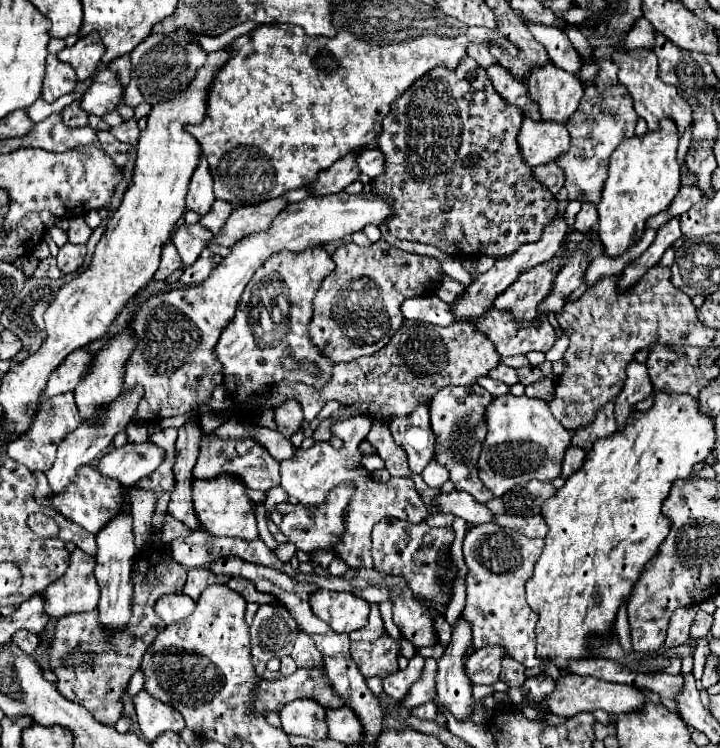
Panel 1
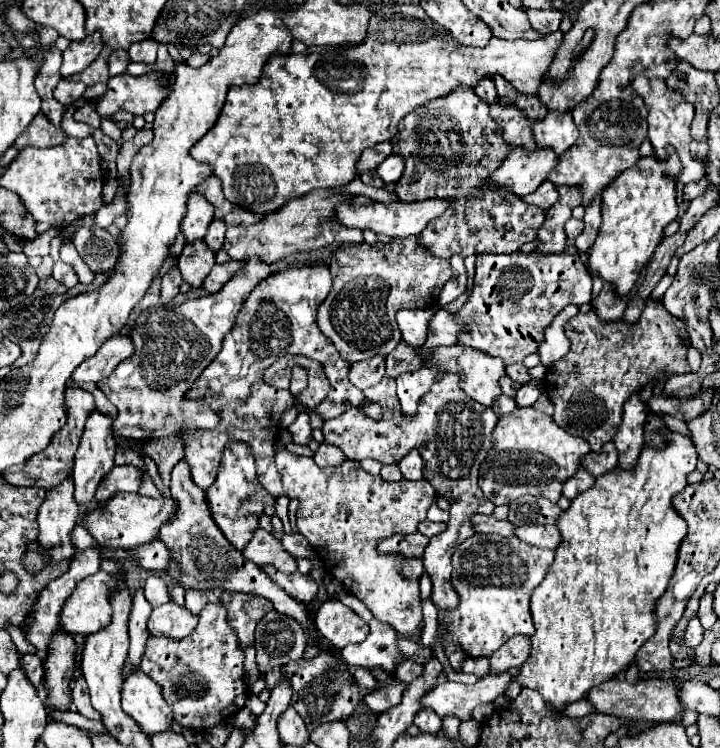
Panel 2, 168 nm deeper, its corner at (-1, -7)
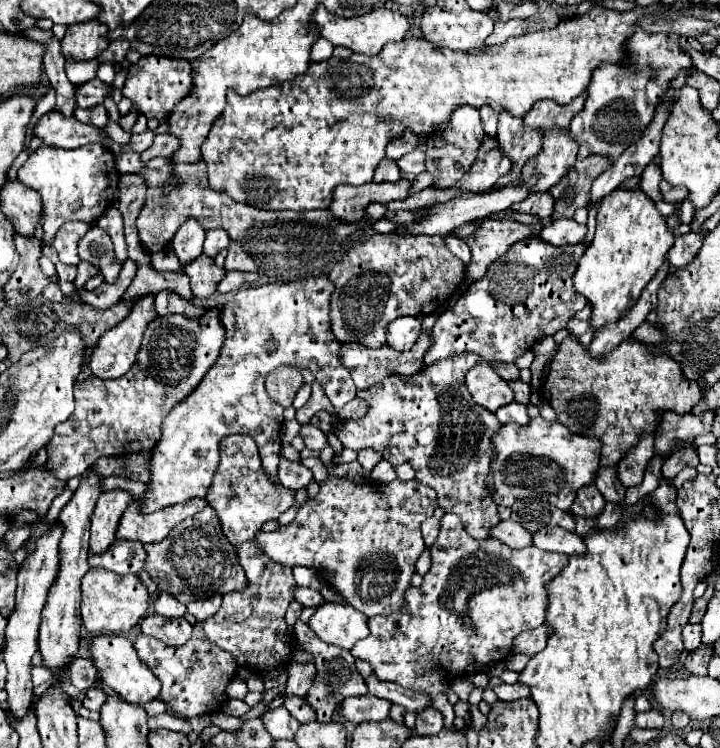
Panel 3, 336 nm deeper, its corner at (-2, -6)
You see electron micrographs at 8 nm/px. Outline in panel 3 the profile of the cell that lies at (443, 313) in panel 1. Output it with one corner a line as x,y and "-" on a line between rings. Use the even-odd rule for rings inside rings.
400,317
388,325
388,345
398,351
408,351
414,347
422,329
420,317

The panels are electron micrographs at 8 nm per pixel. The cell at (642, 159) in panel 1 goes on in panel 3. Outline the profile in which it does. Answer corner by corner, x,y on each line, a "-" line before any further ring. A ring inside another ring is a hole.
614,189
606,199
602,199
596,215
596,235
594,241
588,245
584,255
580,257
576,275
574,275
574,289
584,295
592,305
592,325
600,329
606,323
618,321
640,297
642,289
648,281
656,275
660,265
666,259
674,243
674,233
668,229
664,215
656,209
654,201
642,189

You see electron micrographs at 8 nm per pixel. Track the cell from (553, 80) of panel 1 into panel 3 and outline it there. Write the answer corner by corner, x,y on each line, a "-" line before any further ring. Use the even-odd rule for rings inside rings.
548,131
548,135
544,135
540,153
524,165
522,179
540,173
540,179
532,191
548,191
574,165
576,153
578,143
572,139
572,135
568,135
568,131

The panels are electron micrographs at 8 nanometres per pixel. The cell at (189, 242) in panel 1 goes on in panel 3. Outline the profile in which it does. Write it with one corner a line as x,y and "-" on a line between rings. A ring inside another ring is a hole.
202,253
200,259
194,259
192,263
184,265
184,273
190,277
190,287
194,297
206,299
216,293
216,287
226,271
216,267
214,259

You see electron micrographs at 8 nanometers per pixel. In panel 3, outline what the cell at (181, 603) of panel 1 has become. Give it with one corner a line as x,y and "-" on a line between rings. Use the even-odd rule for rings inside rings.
156,613
146,615
140,623
140,629
144,635
150,635
150,637
160,639
162,643
168,643
174,647
184,645
192,635
192,625
184,617
168,619
168,617
162,617

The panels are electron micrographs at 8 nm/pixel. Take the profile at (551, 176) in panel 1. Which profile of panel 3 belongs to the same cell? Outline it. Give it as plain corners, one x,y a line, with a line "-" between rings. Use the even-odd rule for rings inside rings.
544,191
544,195
528,195
522,203
516,203
516,207
512,207
512,209
538,215
540,219
548,219
554,211
554,199
548,191

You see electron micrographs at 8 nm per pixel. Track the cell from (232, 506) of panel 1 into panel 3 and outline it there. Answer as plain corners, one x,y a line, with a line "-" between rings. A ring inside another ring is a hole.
228,435
220,441
220,465
216,469
208,503
220,517
222,531
232,545
252,541
256,531
270,519
278,519
294,503
294,491
274,485
262,471
256,443
246,435

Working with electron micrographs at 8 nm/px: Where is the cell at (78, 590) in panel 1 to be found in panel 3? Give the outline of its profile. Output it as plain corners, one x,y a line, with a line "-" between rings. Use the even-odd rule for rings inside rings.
90,569
82,579
82,625
90,633
128,633
148,611
148,591
136,575

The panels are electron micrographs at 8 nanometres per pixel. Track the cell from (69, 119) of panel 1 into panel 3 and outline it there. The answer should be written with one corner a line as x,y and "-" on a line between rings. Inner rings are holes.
104,105
100,107
90,107
90,109
76,109
74,111
74,117
80,119
80,123
88,123
88,125
94,125
94,127
104,127
106,121
108,121
108,113
104,109

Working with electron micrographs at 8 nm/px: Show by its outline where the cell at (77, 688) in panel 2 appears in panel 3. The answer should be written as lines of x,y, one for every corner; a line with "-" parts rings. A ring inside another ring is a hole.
92,687
88,691
84,691
84,697
82,697
82,705
86,709
92,709
92,711
100,711
102,703
106,701
106,695
98,689
98,687

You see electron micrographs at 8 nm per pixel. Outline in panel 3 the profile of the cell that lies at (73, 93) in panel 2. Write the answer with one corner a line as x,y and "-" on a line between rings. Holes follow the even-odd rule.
100,79
86,81
76,87
76,105
78,107
96,107
102,103
104,95
108,93
108,85

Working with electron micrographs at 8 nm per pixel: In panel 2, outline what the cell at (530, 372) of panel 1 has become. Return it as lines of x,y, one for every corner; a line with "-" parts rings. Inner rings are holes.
519,362
519,364
509,364
509,366
505,366
505,372
507,372
509,378
513,378
513,380
519,382
519,384
527,384
527,382
531,380
527,368
525,368
521,362

